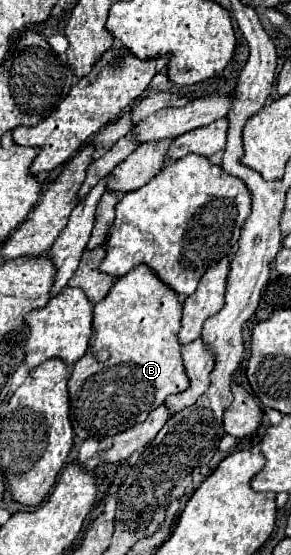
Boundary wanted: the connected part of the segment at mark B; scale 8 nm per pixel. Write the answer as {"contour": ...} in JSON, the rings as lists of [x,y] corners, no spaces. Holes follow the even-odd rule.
{"contour":[[[140,264],[132,268],[128,274],[120,276],[114,282],[112,290],[108,292],[108,296],[102,302],[94,304],[94,334],[90,340],[90,348],[74,364],[68,382],[70,420],[80,440],[92,436],[120,434],[130,426],[144,422],[148,414],[166,400],[166,396],[178,394],[190,386],[180,354],[180,340],[178,340],[180,326],[182,326],[180,296],[170,286],[166,286],[146,264]],[[100,350],[106,350],[110,358],[100,362],[96,356]]]}

